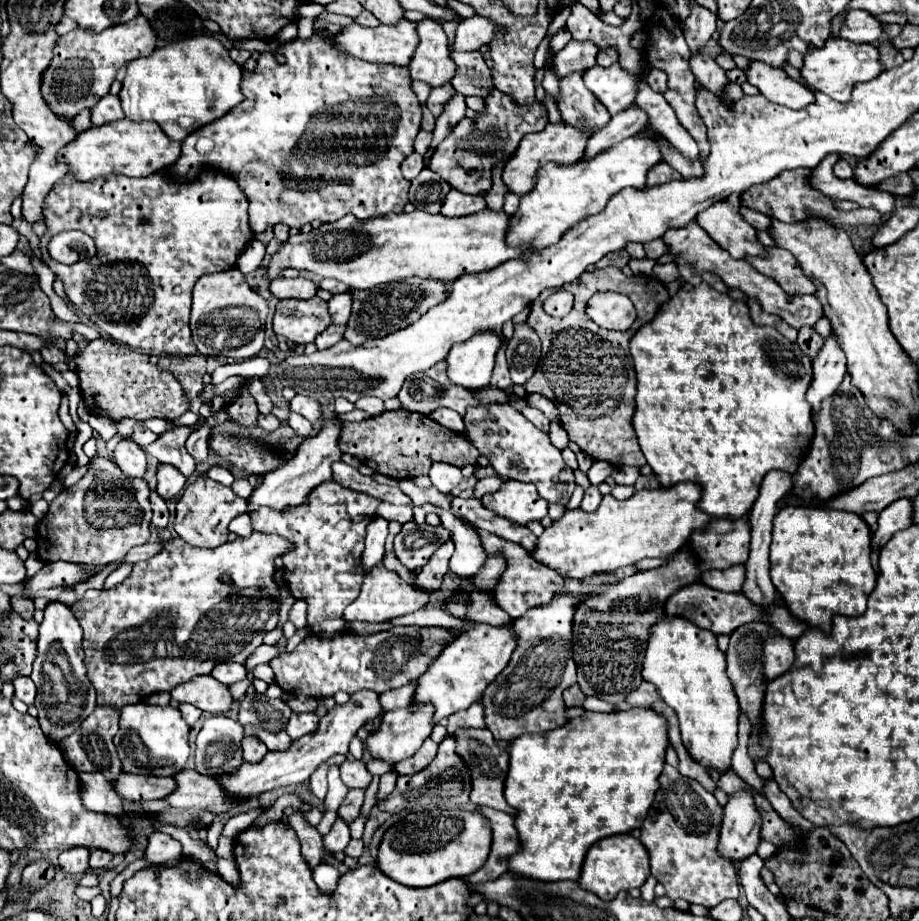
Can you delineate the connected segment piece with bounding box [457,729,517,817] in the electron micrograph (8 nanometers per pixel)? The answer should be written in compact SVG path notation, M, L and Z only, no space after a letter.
M469 729L469 731L459 731L457 737L457 749L459 755L467 761L471 775L473 775L473 791L471 791L471 801L479 807L491 807L497 811L505 811L509 815L517 815L515 809L505 801L503 789L505 789L505 777L509 771L509 755L497 747L493 735L489 729Z

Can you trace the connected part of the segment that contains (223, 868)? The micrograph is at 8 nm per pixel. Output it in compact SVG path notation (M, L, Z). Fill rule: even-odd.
M217 857L217 869L219 869L219 875L221 875L221 879L225 879L227 883L231 883L231 885L239 885L241 883L241 877L239 877L239 869L237 869L237 865L233 863L233 861L225 861L225 859L221 859L221 857Z

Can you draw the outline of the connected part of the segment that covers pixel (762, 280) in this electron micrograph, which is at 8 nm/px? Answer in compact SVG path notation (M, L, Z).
M695 221L683 229L675 229L675 231L667 231L663 235L663 241L667 241L667 247L671 253L677 255L675 263L679 267L679 273L681 277L691 283L691 285L699 285L701 283L701 273L703 271L713 271L717 273L727 287L737 287L741 289L745 295L749 297L757 297L763 305L763 311L771 313L771 315L777 315L781 317L783 321L787 321L791 327L795 329L801 329L803 325L809 325L813 327L817 323L817 319L823 315L823 309L821 309L821 303L817 301L815 295L787 295L773 279L761 275L751 263L747 263L745 259L739 259L735 261L725 249L721 249Z

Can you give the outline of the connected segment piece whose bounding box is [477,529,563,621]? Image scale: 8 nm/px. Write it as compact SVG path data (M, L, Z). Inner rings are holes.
M477 529L477 531L479 531L479 539L483 541L483 549L487 553L503 553L507 557L507 569L499 579L499 585L495 587L495 601L513 621L519 619L527 609L535 605L543 605L545 601L551 601L555 591L563 587L563 579L559 577L559 573L547 569L545 565L539 565L533 557L529 557L529 553L521 545L505 541L483 529Z

